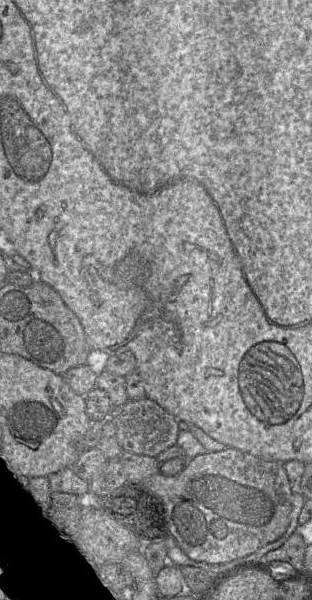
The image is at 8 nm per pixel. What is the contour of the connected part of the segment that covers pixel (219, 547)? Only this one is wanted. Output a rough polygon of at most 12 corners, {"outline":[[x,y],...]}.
{"outline":[[235,448],[141,485],[197,562],[246,557],[290,525],[283,463]]}

